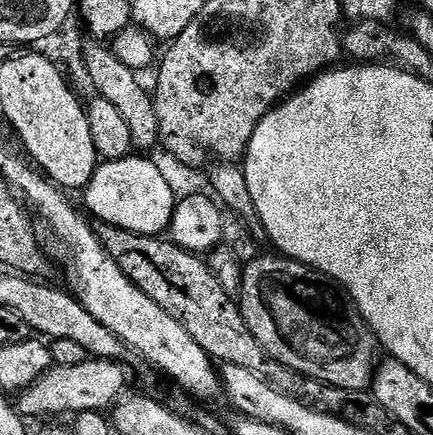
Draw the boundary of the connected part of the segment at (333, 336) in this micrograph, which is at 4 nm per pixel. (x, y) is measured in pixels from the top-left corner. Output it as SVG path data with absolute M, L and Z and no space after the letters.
M259 255L244 267L238 304L240 314L246 319L246 327L250 327L254 339L262 343L270 357L304 377L313 377L339 389L367 390L378 364L378 342L376 334L364 322L364 317L353 305L351 297L325 273L319 273L317 269L303 265L300 261L293 261L291 257L275 256Z

